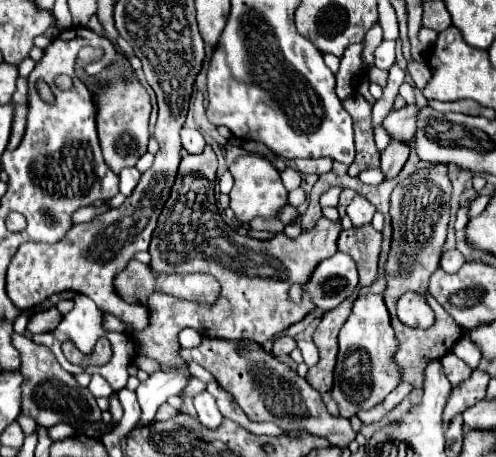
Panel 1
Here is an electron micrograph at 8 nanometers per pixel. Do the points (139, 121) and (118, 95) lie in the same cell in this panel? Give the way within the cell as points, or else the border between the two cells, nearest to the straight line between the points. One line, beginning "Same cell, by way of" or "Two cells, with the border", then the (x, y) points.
Same cell, by way of (127, 107)

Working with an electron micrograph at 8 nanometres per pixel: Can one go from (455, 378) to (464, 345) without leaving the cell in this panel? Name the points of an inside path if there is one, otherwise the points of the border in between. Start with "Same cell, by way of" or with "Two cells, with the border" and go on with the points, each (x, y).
Two cells, with the border (452, 352), (455, 353), (455, 355), (457, 355), (459, 359), (462, 359), (465, 363), (467, 363), (467, 365), (469, 365), (471, 369), (474, 370)

